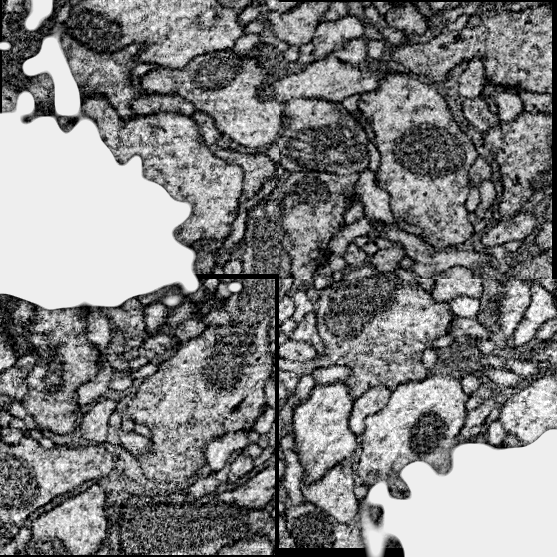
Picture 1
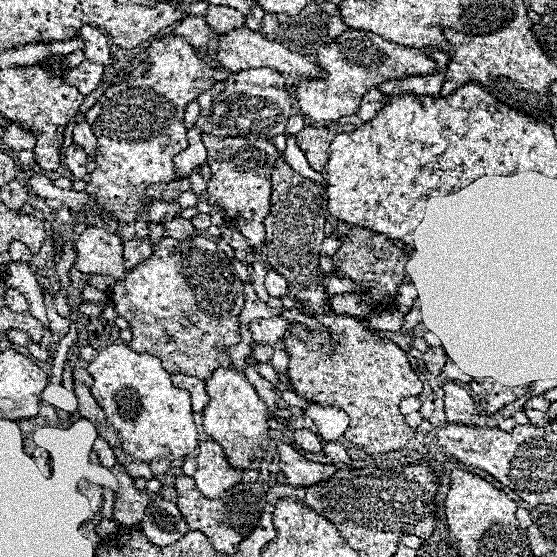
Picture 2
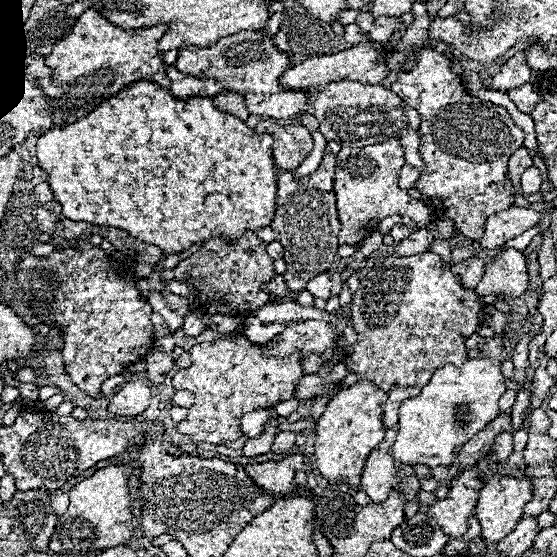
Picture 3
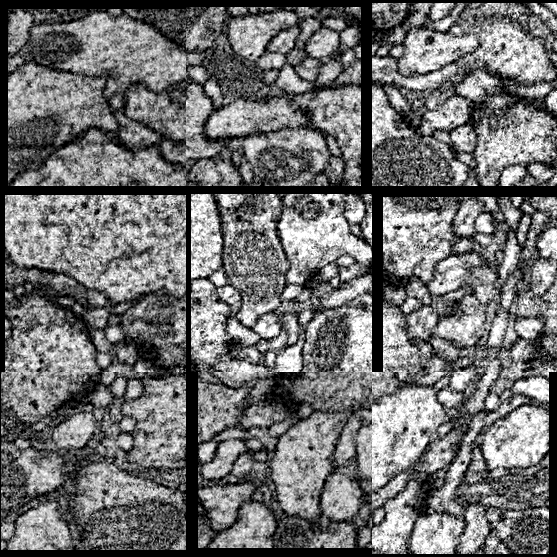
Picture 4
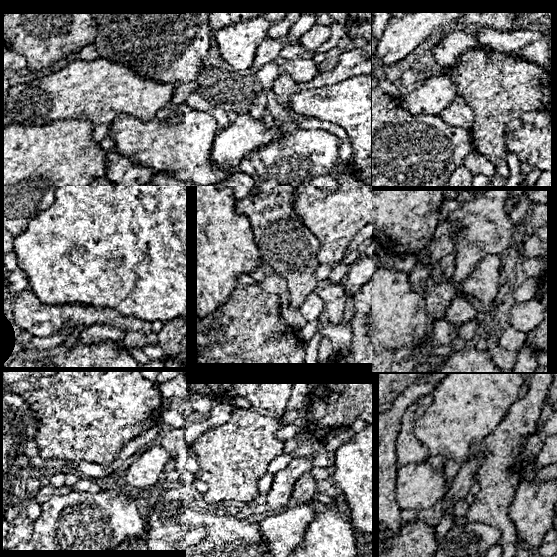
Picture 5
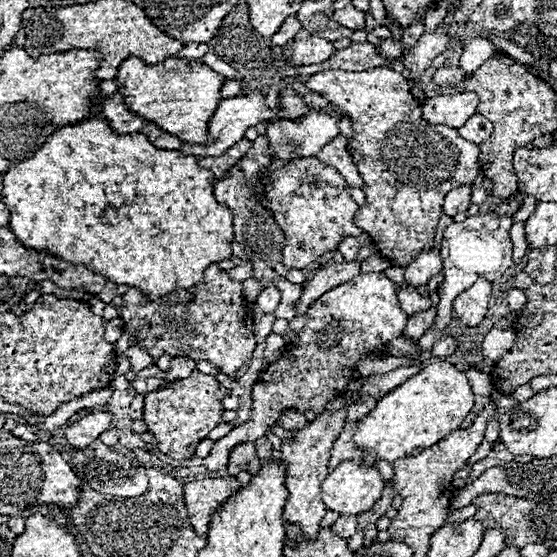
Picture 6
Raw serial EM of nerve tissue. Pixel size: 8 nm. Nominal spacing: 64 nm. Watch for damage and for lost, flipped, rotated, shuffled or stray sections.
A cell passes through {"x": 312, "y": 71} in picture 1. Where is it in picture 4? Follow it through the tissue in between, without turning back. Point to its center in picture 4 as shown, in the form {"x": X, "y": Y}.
{"x": 242, "y": 118}

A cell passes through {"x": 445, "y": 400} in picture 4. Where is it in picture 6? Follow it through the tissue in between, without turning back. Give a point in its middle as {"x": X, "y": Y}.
{"x": 480, "y": 382}

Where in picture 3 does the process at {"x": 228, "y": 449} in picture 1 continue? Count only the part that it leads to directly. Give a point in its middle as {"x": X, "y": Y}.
{"x": 252, "y": 425}

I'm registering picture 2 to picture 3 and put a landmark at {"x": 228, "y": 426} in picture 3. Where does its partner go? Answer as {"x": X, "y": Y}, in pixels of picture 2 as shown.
{"x": 360, "y": 428}

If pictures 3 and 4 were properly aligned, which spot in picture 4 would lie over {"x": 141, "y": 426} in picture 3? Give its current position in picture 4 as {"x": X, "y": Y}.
{"x": 86, "y": 455}

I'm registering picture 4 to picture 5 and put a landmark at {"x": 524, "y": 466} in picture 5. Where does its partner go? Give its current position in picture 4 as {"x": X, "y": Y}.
{"x": 432, "y": 504}

